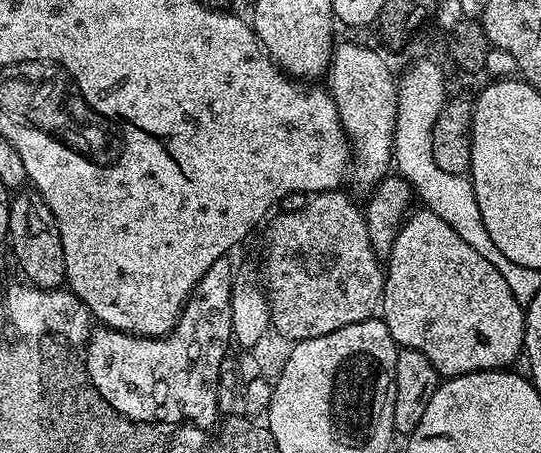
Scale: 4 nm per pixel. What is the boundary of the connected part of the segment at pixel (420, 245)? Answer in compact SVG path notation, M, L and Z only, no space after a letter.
M425 207L415 208L396 235L396 243L384 265L380 317L397 345L428 355L443 378L485 369L504 369L513 366L513 361L517 357L519 360L524 353L524 307L514 298L508 283L504 283L504 275L500 275L484 255L468 247L440 215Z

